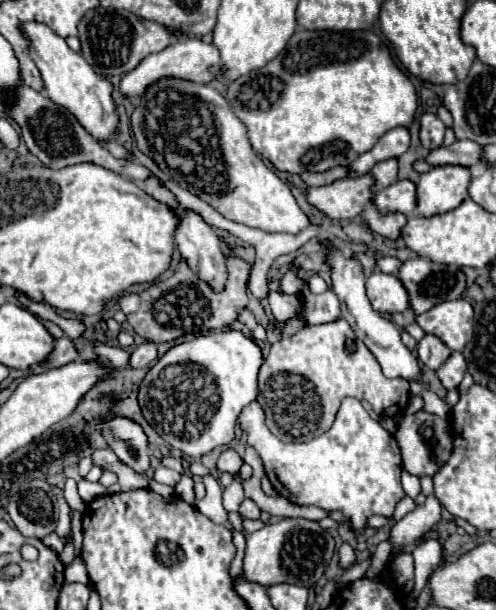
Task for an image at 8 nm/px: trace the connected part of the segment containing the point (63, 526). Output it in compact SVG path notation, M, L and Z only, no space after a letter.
M50 486L52 488L52 492L54 492L54 496L56 496L56 500L58 500L58 506L60 506L60 520L58 520L58 526L56 526L56 534L60 536L60 540L64 542L64 544L68 544L68 532L70 532L70 506L68 506L68 502L66 502L66 498L64 498L64 492L62 492L62 488L58 488L58 486Z

